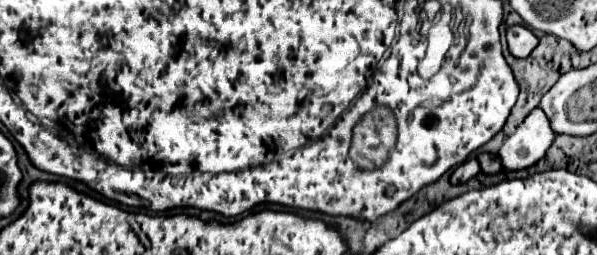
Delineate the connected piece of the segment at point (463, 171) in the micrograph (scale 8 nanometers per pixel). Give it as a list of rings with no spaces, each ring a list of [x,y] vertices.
[[[469,158],[467,162],[463,162],[461,166],[455,168],[455,172],[451,174],[449,182],[451,184],[461,184],[461,182],[467,182],[469,178],[473,178],[477,174],[479,174],[479,162],[475,158]]]

